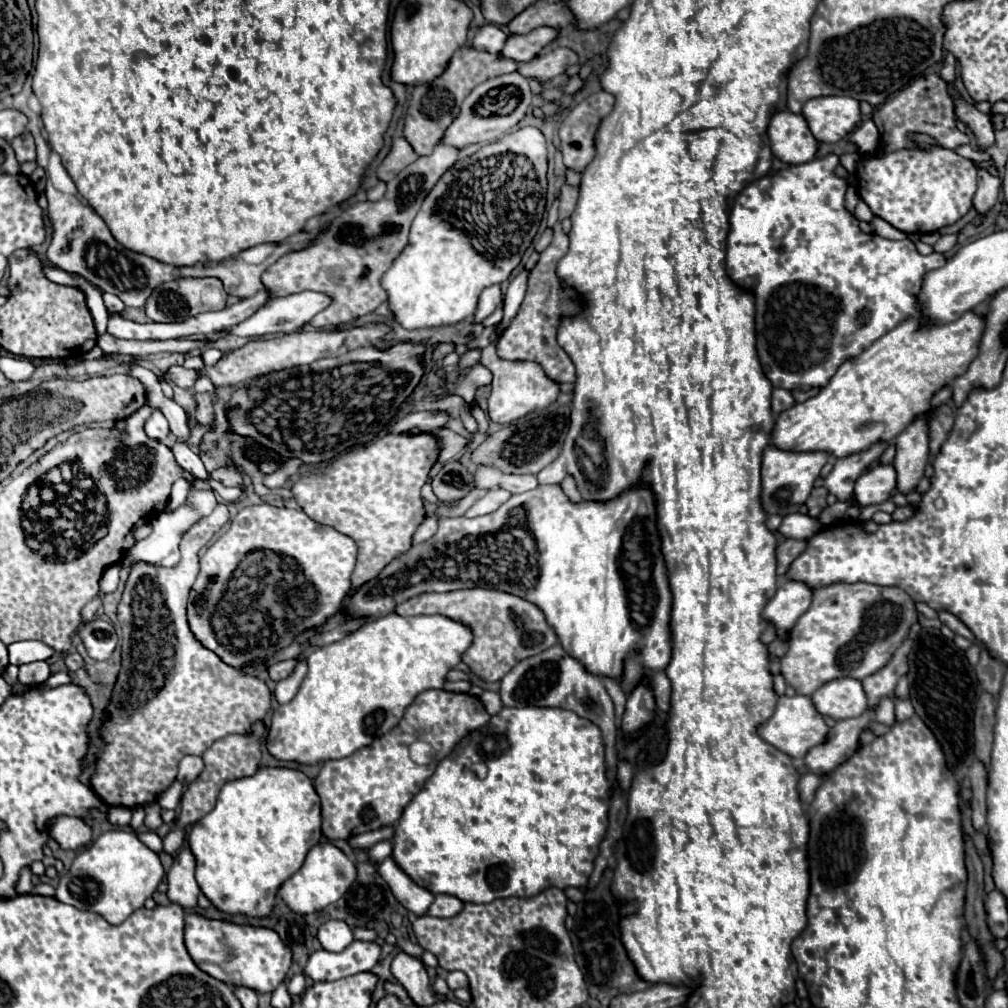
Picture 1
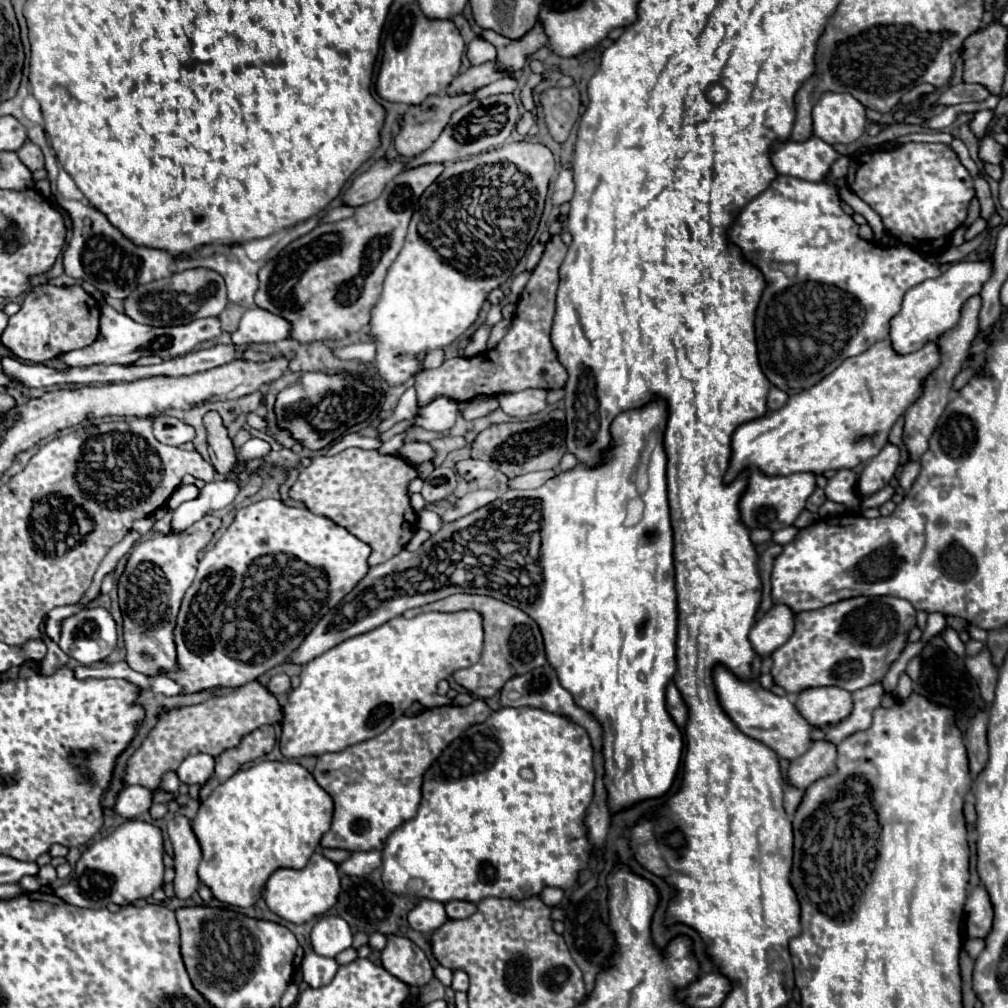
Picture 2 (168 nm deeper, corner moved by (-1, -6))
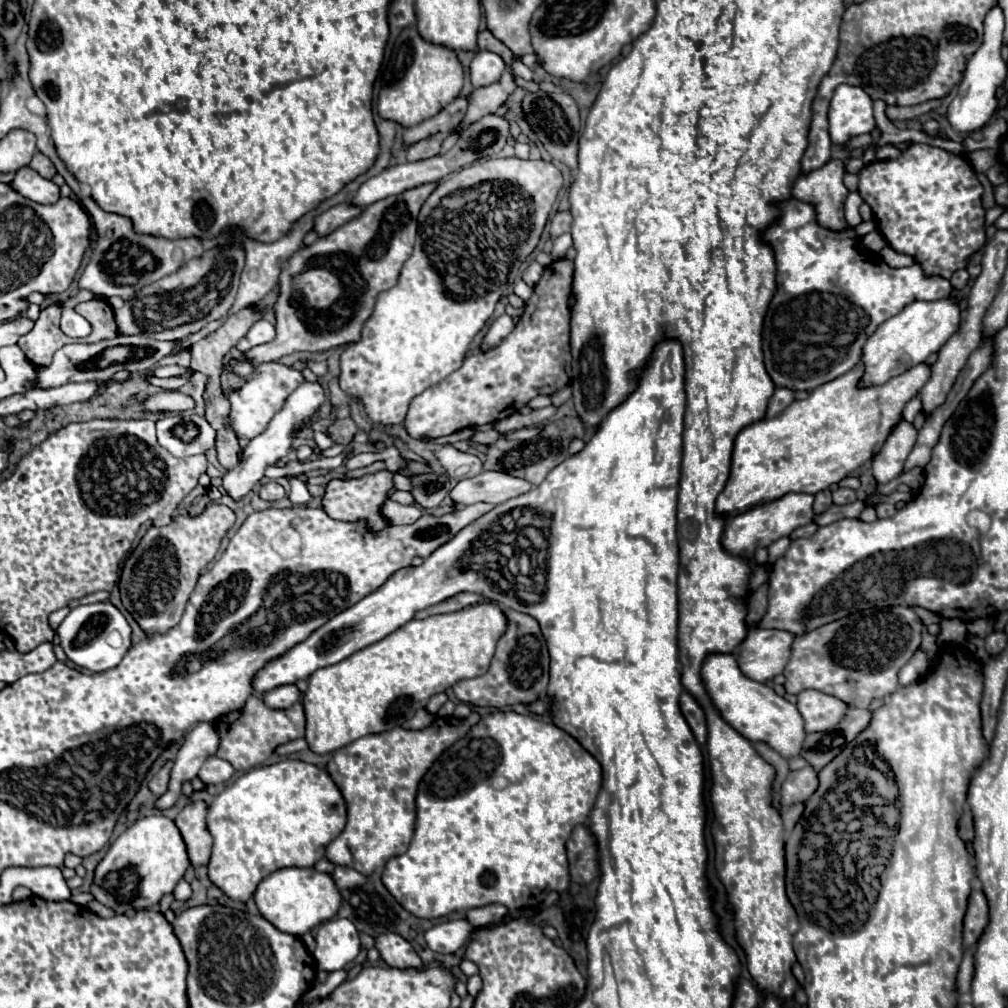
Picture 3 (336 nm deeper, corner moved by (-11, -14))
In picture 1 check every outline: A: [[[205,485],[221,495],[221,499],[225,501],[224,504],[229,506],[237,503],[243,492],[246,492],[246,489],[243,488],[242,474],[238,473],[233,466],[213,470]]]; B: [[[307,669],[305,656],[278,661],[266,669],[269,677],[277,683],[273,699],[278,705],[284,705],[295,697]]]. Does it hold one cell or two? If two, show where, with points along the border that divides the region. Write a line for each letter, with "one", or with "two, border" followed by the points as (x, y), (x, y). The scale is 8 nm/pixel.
A: two, border (210, 479), (219, 481), (226, 486), (242, 487)
B: two, border (297, 659), (293, 672), (277, 683)

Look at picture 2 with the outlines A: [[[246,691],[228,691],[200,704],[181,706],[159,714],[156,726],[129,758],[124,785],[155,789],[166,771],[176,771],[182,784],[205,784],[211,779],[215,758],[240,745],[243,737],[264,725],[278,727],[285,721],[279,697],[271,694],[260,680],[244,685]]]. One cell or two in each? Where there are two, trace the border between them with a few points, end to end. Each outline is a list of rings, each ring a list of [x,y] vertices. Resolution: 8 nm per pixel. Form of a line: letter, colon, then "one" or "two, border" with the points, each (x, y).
A: two, border (215, 757), (202, 752), (191, 754), (177, 767), (176, 771)

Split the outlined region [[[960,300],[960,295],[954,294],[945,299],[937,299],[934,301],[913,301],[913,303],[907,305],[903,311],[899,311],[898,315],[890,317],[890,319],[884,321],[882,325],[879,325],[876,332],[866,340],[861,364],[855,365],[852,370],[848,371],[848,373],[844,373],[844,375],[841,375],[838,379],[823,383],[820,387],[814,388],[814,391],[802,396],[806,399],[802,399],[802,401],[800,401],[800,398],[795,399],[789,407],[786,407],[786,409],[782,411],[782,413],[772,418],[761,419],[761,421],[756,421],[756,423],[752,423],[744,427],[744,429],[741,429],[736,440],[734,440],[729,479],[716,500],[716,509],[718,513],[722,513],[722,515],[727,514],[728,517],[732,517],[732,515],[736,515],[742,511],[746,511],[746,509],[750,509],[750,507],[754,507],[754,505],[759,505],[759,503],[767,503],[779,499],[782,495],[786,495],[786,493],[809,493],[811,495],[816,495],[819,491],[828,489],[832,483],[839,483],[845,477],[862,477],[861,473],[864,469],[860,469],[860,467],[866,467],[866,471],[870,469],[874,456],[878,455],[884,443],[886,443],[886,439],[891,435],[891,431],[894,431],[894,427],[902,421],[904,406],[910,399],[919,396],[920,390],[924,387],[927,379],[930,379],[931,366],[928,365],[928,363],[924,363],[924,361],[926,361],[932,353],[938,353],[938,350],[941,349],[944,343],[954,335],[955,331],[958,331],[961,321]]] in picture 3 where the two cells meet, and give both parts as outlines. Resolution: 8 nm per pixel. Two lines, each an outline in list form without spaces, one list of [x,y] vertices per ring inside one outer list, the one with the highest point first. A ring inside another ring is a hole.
[[[954,294],[934,301],[913,301],[903,311],[899,311],[898,315],[879,325],[876,332],[866,340],[863,348],[863,377],[860,385],[886,383],[926,361],[932,353],[938,353],[960,327],[960,300],[960,295]]]
[[[922,362],[886,383],[861,386],[863,364],[855,365],[838,379],[823,383],[802,396],[806,399],[795,399],[782,413],[747,425],[734,440],[729,479],[716,500],[718,513],[732,517],[759,503],[779,499],[786,493],[816,495],[845,477],[862,477],[864,469],[860,467],[866,467],[866,471],[870,469],[874,456],[878,455],[891,431],[902,421],[904,406],[910,399],[919,396],[927,379],[930,379],[930,374],[931,366]]]

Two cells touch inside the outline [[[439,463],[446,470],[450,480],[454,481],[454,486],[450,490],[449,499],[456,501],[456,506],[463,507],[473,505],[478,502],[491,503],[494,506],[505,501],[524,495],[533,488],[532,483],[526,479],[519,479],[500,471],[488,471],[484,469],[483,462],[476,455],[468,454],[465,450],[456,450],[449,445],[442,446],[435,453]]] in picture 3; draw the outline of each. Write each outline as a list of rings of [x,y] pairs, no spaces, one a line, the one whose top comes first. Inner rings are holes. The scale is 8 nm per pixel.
[[[442,446],[435,455],[454,483],[463,479],[472,479],[475,475],[480,475],[485,471],[484,461],[480,461],[478,456],[468,454],[462,449],[456,450],[453,446]]]
[[[485,470],[480,475],[475,475],[472,479],[463,479],[460,482],[454,483],[453,488],[450,490],[449,499],[456,501],[456,506],[463,507],[473,505],[478,502],[491,503],[494,506],[500,505],[505,501],[524,495],[533,488],[532,483],[526,482],[526,479],[519,479],[500,471]]]

